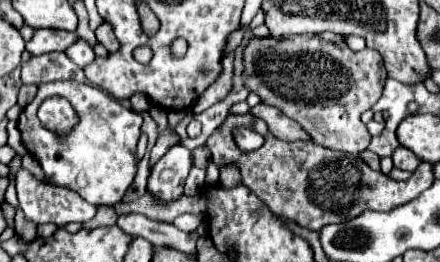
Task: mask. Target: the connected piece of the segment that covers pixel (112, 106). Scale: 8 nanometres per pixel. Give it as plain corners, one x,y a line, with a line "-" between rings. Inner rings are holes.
74,80
40,84
36,98
20,114
20,130
24,146
40,162
46,180
50,184
76,190
86,202
94,206
118,204
128,186
132,184
138,164
136,144
140,138
140,126
142,116
138,112
124,108
116,98
112,98
104,90
-
50,96
66,98
80,114
80,124
74,128
72,134
64,138
48,132
36,116
38,106

